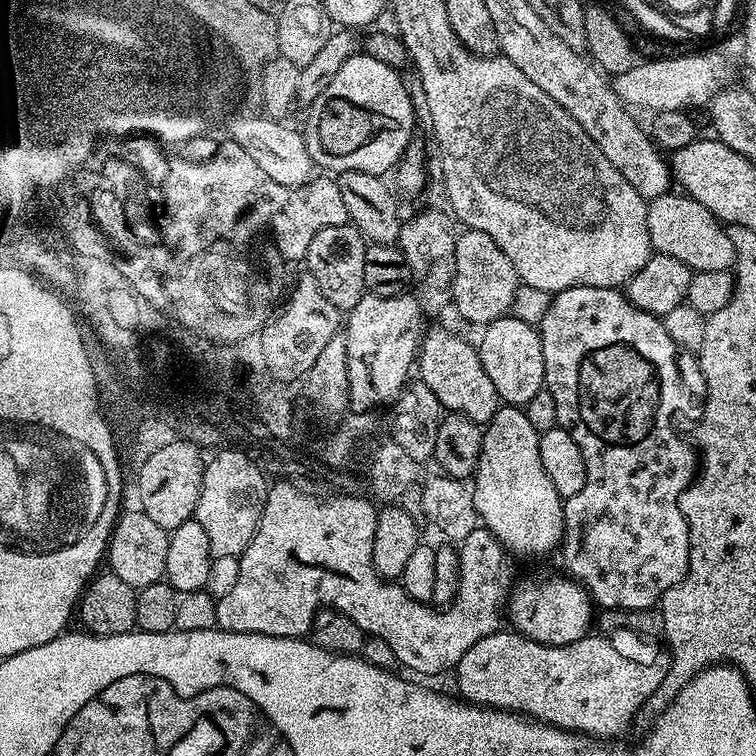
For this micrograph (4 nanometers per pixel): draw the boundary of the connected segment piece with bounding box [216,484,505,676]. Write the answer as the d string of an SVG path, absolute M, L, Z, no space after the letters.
M284 484L284 488L275 488L272 491L272 500L268 500L268 504L264 509L264 521L258 524L251 542L238 559L240 569L236 572L236 581L229 586L228 593L224 597L221 595L217 599L216 628L221 632L253 632L254 634L266 634L267 636L300 638L305 635L306 626L311 625L318 609L321 606L327 606L337 608L342 614L354 618L354 622L358 622L360 629L368 636L383 638L390 645L390 650L394 650L397 665L403 666L405 664L410 671L421 672L424 676L436 676L439 672L451 673L455 669L456 663L462 658L462 654L466 654L466 650L470 650L470 646L474 646L474 642L478 642L483 636L494 634L502 624L502 597L505 595L503 588L505 585L500 577L502 574L500 552L496 552L496 544L492 544L492 540L488 540L492 533L483 526L477 526L470 531L469 536L459 545L460 581L458 582L458 591L461 599L451 603L451 608L446 610L439 606L433 606L431 603L410 598L404 593L399 583L376 573L376 567L372 564L372 551L374 550L374 526L376 525L377 511L378 508L374 506L368 508L368 504L364 504L364 500L312 500L312 496L300 496L300 492L296 492L296 488L288 488L288 484Z

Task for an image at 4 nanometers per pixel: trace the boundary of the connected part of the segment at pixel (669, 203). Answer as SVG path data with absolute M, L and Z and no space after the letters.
M669 190L647 201L646 226L653 253L670 254L670 258L678 258L693 272L731 269L736 262L736 247L730 242L725 225L693 196L675 196L674 192Z

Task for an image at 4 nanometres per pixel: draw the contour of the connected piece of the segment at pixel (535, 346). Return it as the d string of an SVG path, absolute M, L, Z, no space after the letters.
M505 314L499 316L497 320L483 325L484 332L478 339L478 351L482 370L486 370L490 382L494 382L494 390L500 395L501 401L508 406L523 406L534 398L544 388L544 359L542 358L542 342L540 333L533 325L522 322L517 316Z

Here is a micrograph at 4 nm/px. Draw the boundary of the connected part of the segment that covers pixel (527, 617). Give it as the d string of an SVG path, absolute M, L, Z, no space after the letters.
M556 576L553 580L544 580L541 584L524 584L516 588L506 600L506 620L521 636L530 638L539 644L562 646L578 642L589 635L594 624L594 601L583 583Z

